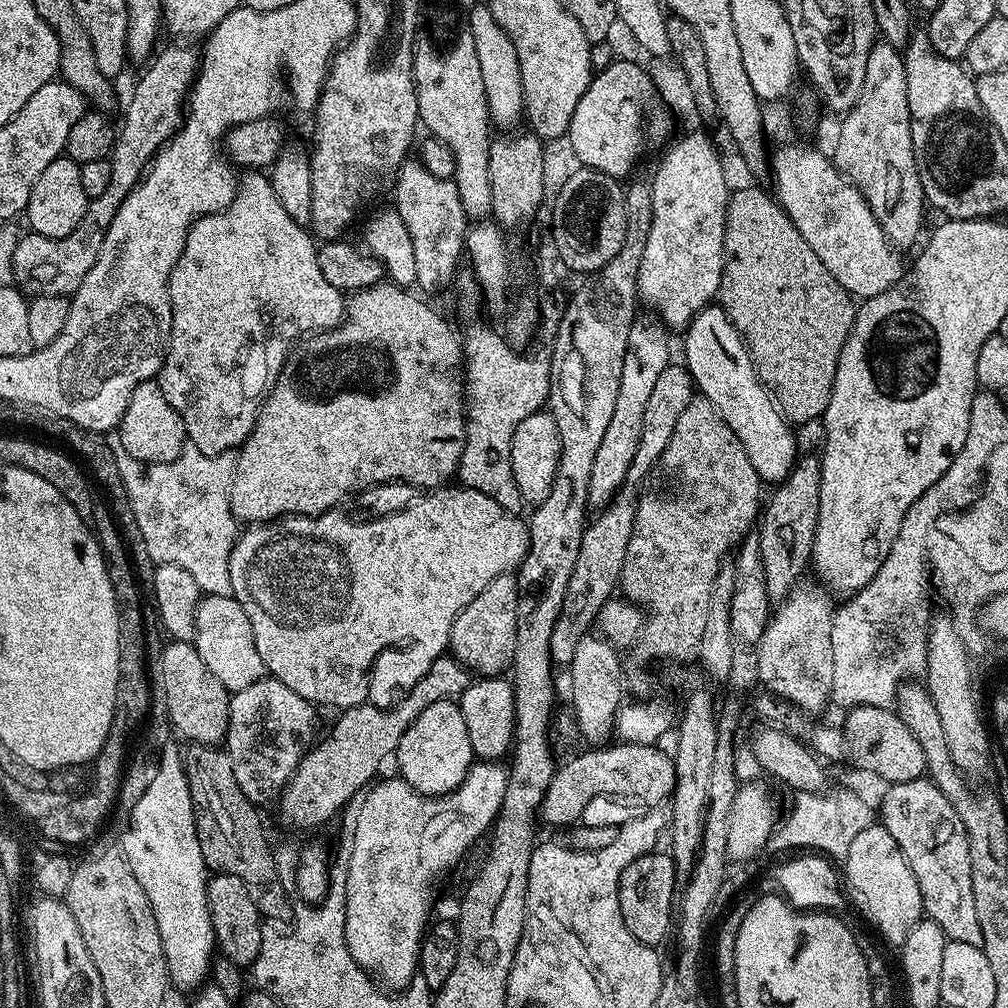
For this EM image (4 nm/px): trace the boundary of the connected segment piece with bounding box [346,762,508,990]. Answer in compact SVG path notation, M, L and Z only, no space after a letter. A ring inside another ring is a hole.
M500 762L473 763L464 781L453 792L441 796L424 796L399 778L377 779L363 793L364 801L356 808L356 824L350 830L352 849L346 874L346 946L354 962L385 989L402 989L418 973L420 943L429 923L428 911L432 908L432 887L436 879L450 871L463 858L464 851L496 823L508 785L508 768L502 765Z

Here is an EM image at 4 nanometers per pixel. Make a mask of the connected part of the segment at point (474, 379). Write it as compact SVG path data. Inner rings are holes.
M476 324L462 336L468 425L458 480L463 487L473 488L494 498L494 502L498 502L503 508L516 510L521 507L522 501L518 494L518 482L514 482L514 466L510 458L514 430L518 422L545 407L554 384L552 361L547 347L523 356L520 353L523 351L507 343L505 337L497 332Z

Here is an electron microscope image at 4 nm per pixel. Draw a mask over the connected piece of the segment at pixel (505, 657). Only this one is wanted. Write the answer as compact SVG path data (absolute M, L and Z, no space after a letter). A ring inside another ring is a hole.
M515 575L499 576L456 616L448 636L450 652L465 668L481 677L507 673L514 658L514 638L518 618L518 586Z

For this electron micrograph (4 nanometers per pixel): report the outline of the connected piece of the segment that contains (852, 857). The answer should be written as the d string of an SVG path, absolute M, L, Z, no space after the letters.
M873 822L850 842L850 850L842 857L842 884L847 899L876 927L876 932L888 944L903 945L914 926L925 915L922 890L914 878L914 870L906 862L898 842L890 838L883 823Z

